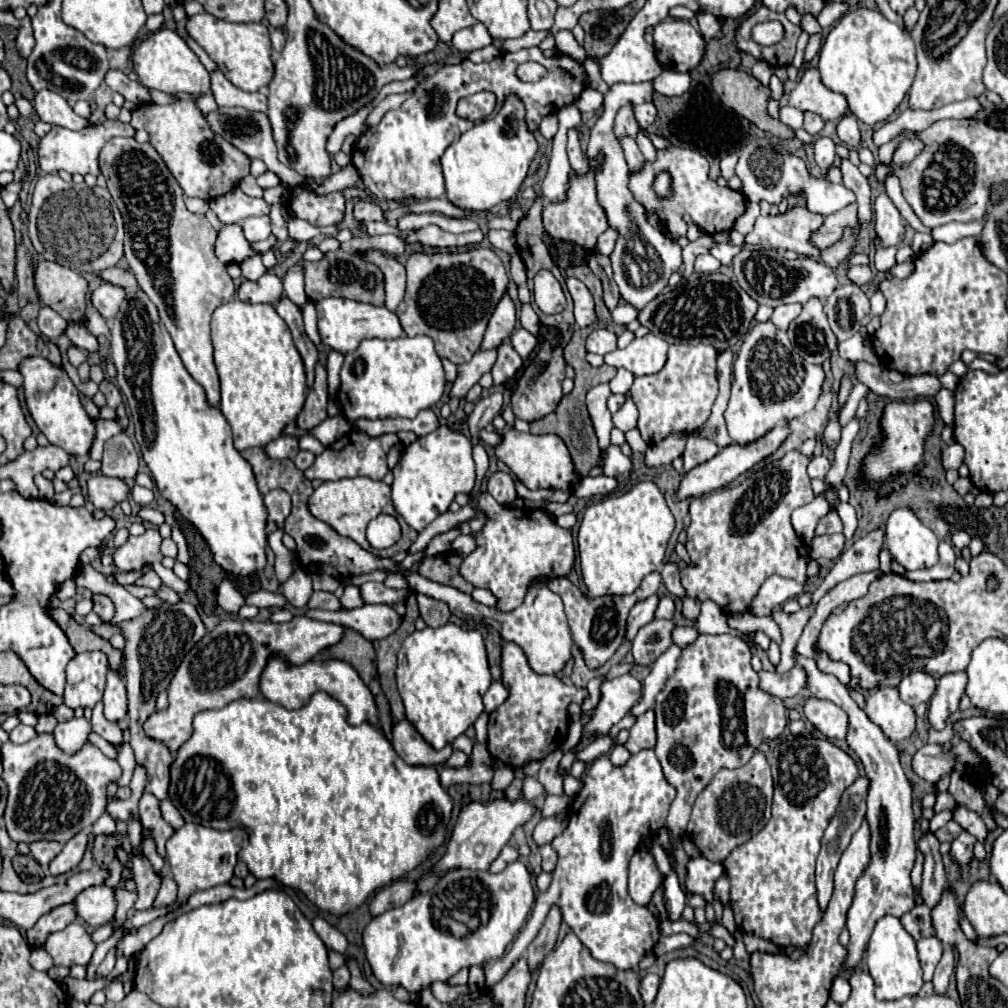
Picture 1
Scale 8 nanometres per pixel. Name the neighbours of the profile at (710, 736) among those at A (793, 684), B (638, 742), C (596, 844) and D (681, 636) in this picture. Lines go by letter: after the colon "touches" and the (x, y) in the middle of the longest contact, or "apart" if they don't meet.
A: touches (767, 691)
B: touches (655, 727)
C: touches (668, 783)
D: touches (691, 641)

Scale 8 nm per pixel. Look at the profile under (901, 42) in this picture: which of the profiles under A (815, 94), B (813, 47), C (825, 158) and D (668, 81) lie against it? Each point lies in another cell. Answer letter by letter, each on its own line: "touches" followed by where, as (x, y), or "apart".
A: touches (832, 90)
B: touches (820, 46)
C: apart
D: apart

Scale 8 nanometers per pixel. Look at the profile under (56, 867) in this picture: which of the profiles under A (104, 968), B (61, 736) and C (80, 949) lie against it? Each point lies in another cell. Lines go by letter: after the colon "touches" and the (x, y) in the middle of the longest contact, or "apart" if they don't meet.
A: apart
B: apart
C: apart

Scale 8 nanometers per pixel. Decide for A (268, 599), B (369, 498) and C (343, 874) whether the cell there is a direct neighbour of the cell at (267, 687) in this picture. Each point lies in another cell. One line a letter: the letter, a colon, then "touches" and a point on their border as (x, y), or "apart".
A: apart
B: apart
C: touches (310, 700)

